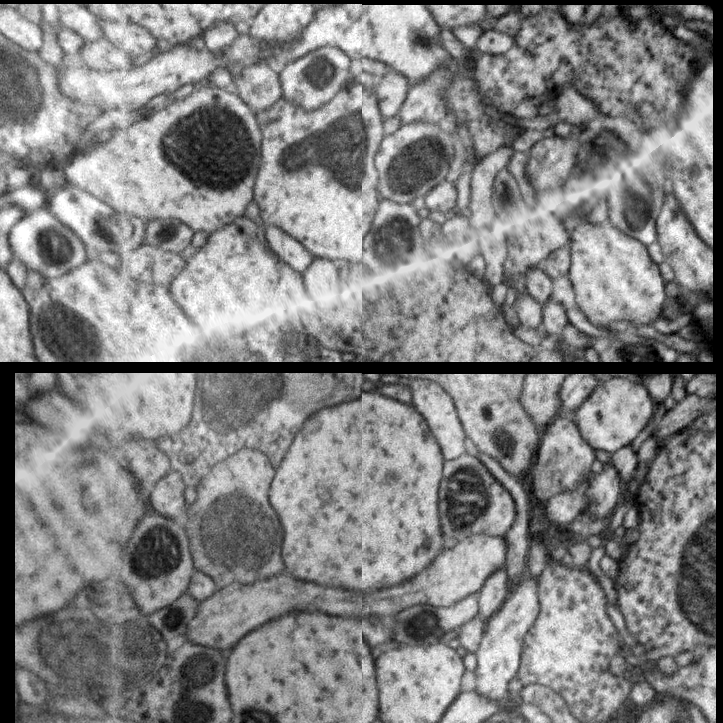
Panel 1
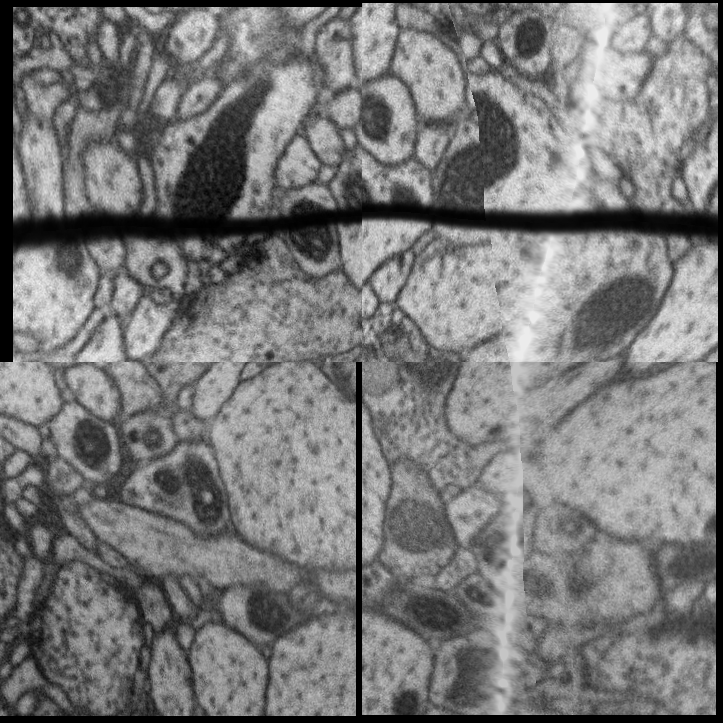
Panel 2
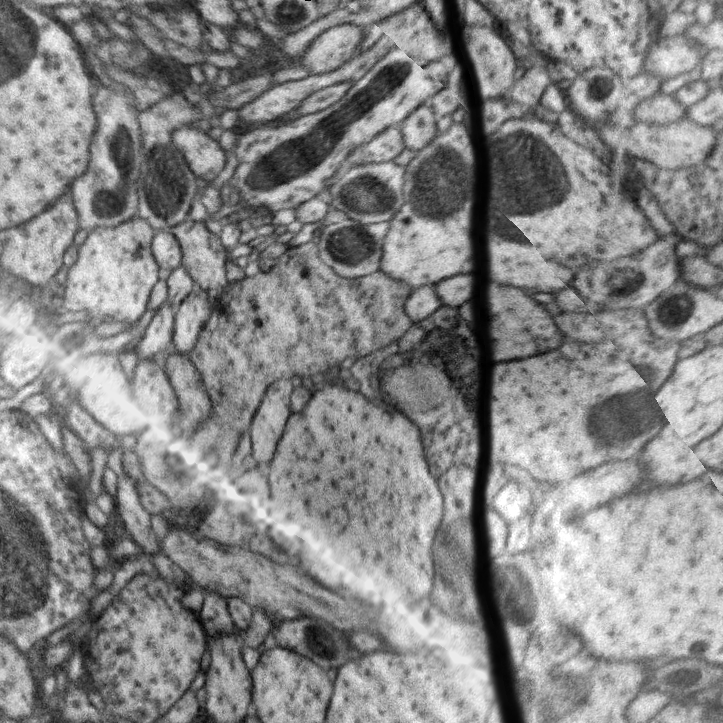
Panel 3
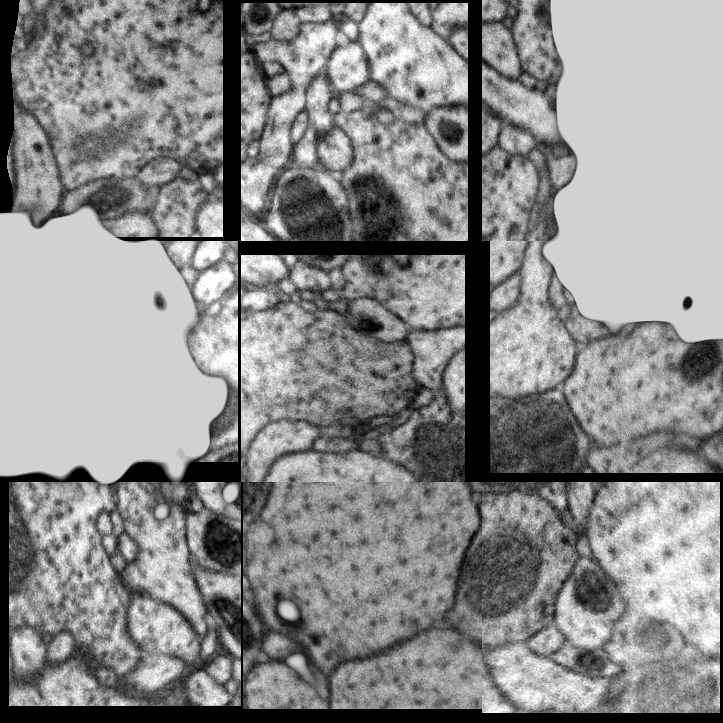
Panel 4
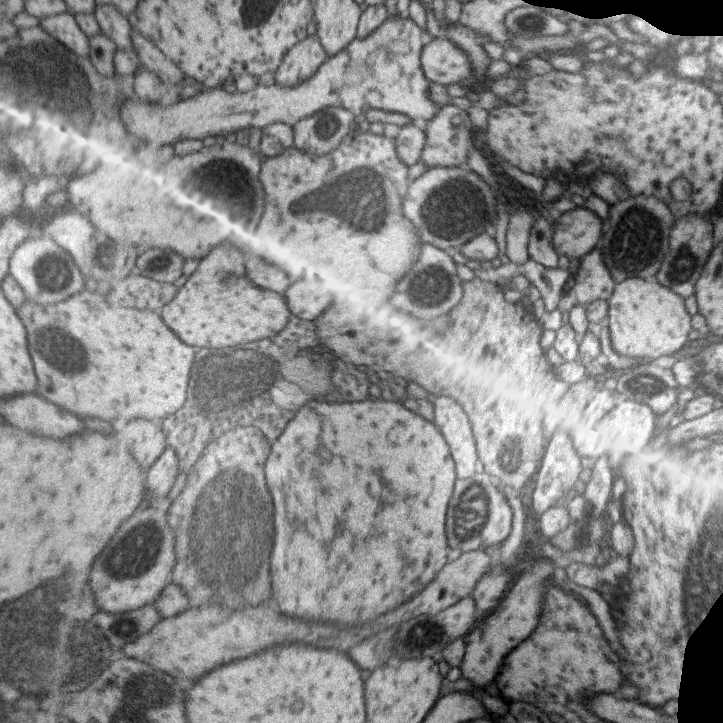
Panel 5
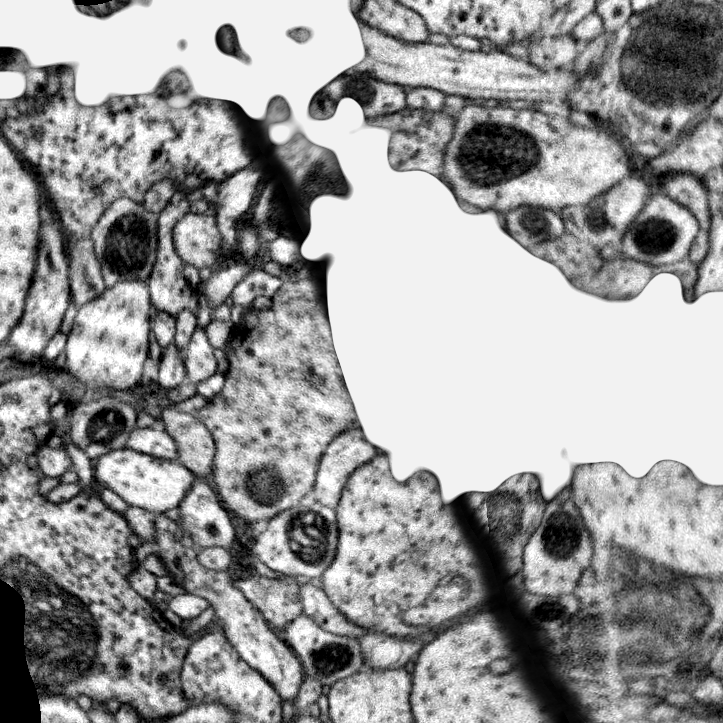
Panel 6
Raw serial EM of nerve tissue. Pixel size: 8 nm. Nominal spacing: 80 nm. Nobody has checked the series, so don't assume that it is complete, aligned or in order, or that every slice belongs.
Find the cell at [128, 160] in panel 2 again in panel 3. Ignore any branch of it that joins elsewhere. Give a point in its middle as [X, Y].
[200, 150]

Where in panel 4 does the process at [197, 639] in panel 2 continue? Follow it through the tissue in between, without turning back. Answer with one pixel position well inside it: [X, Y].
[290, 704]

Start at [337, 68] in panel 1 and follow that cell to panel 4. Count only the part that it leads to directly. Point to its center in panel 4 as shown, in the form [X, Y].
[462, 134]

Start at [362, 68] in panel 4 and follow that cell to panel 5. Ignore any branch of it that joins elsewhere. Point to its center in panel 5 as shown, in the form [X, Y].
[443, 62]

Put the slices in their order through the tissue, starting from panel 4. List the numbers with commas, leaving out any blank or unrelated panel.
4, 6, 5, 1, 3, 2

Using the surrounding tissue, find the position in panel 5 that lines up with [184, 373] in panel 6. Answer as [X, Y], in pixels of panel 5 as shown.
[578, 347]

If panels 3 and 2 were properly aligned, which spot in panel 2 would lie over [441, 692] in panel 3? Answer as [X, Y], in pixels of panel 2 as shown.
[389, 637]

